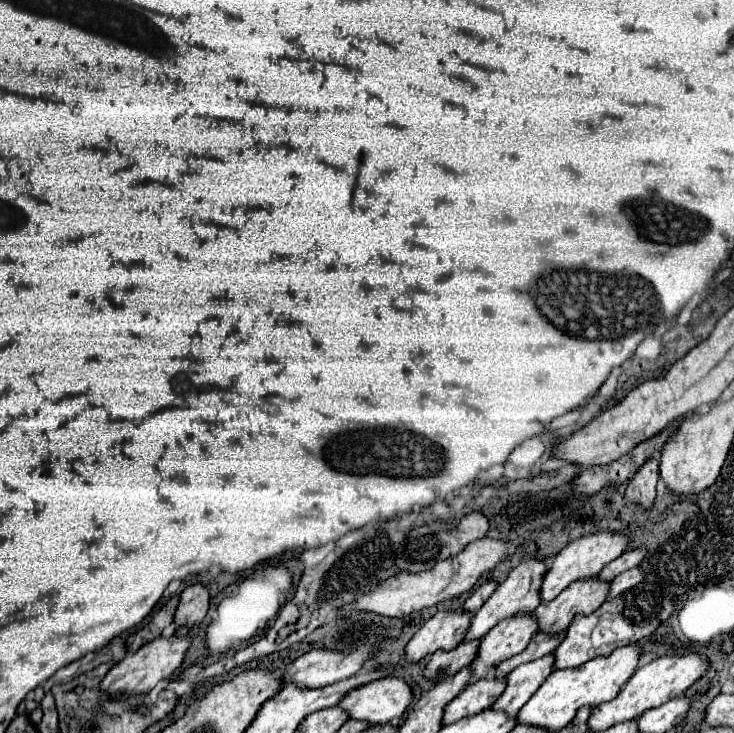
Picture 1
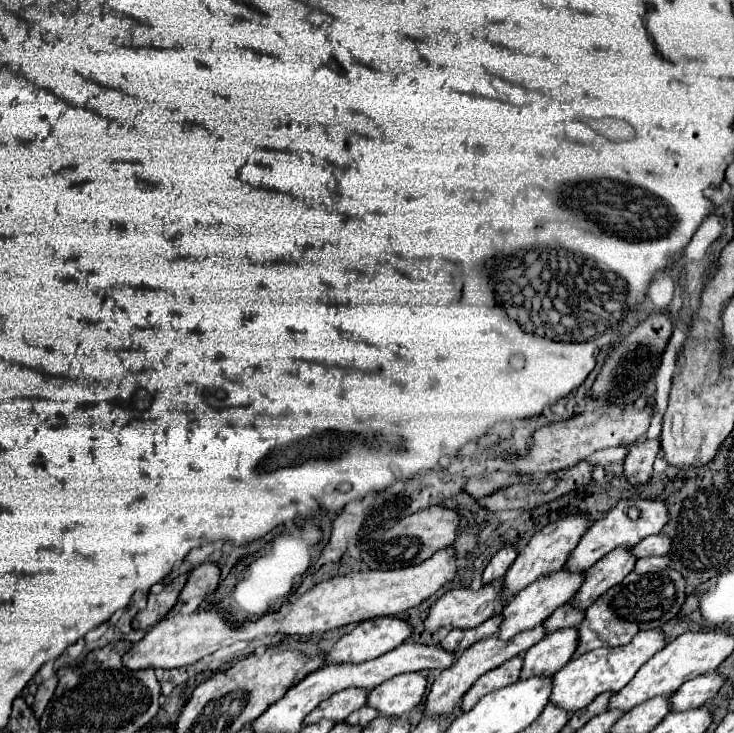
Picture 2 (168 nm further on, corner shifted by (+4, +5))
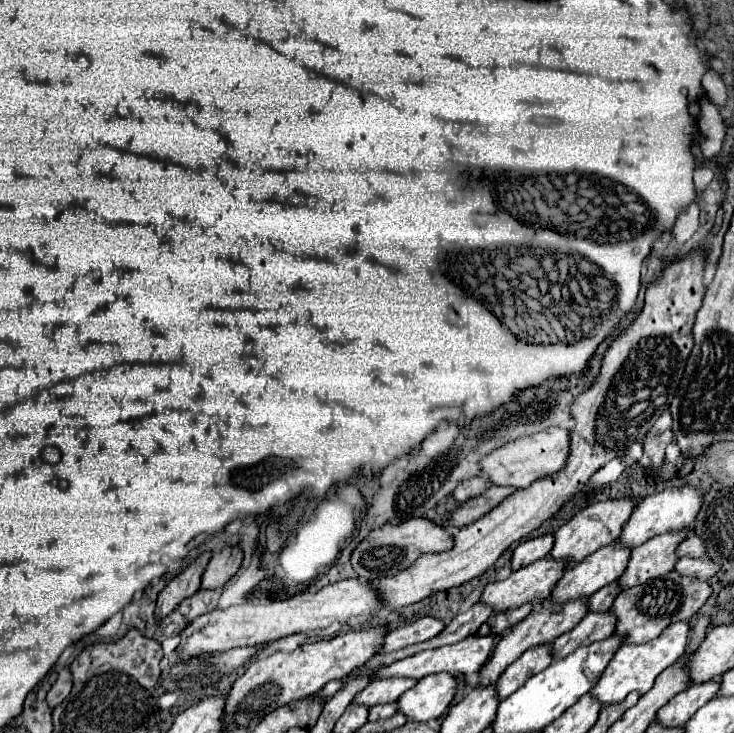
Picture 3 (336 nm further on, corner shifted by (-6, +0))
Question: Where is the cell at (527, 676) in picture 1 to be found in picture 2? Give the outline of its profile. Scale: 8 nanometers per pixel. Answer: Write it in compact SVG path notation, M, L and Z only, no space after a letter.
M576 627L546 635L540 643L532 645L524 653L520 679L552 677L560 667L568 663L574 649L576 649Z

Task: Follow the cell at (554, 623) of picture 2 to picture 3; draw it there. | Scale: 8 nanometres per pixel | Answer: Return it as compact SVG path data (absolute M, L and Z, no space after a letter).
M610 582L608 586L604 586L602 590L598 590L596 594L592 594L588 598L588 608L590 610L610 610L620 592L622 592L620 584L618 582Z

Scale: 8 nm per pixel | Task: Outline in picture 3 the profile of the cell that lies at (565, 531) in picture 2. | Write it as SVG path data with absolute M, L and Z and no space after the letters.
M620 496L620 498L614 498L614 500L592 502L590 506L582 508L570 522L566 522L562 528L558 528L558 532L554 534L556 542L554 542L554 548L552 548L550 556L554 556L554 558L570 556L572 564L578 564L586 556L590 556L594 550L598 550L600 546L612 544L622 534L622 528L630 520L636 504L638 504L638 498L634 498L634 496Z

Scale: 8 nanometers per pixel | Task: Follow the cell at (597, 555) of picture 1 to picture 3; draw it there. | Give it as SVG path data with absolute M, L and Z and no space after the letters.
M682 486L682 488L668 488L658 494L652 494L644 500L640 500L638 508L634 510L630 522L624 526L618 542L626 546L638 546L658 534L664 534L666 530L682 530L694 522L702 508L702 490L694 486Z

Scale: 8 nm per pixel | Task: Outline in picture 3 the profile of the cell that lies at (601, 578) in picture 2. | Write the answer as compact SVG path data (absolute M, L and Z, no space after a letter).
M692 528L670 530L666 534L650 538L642 546L636 546L632 550L630 564L620 578L622 588L638 586L638 584L642 584L650 578L658 578L658 576L664 576L664 574L672 572L676 562L678 562L676 548L680 546L682 540L686 540L690 530Z

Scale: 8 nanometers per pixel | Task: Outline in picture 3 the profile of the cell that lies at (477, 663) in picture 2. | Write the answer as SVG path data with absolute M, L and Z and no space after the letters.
M576 598L572 602L566 604L554 604L550 600L544 600L540 604L540 610L532 610L522 622L518 622L512 630L508 630L506 634L502 634L500 642L496 644L496 650L492 654L492 658L488 660L488 664L482 668L480 672L480 682L478 686L486 686L486 684L494 684L498 680L498 676L514 662L520 658L522 652L526 652L528 648L534 648L538 644L552 644L558 636L562 636L564 632L572 630L582 616L588 614L588 606L586 606L586 598Z

